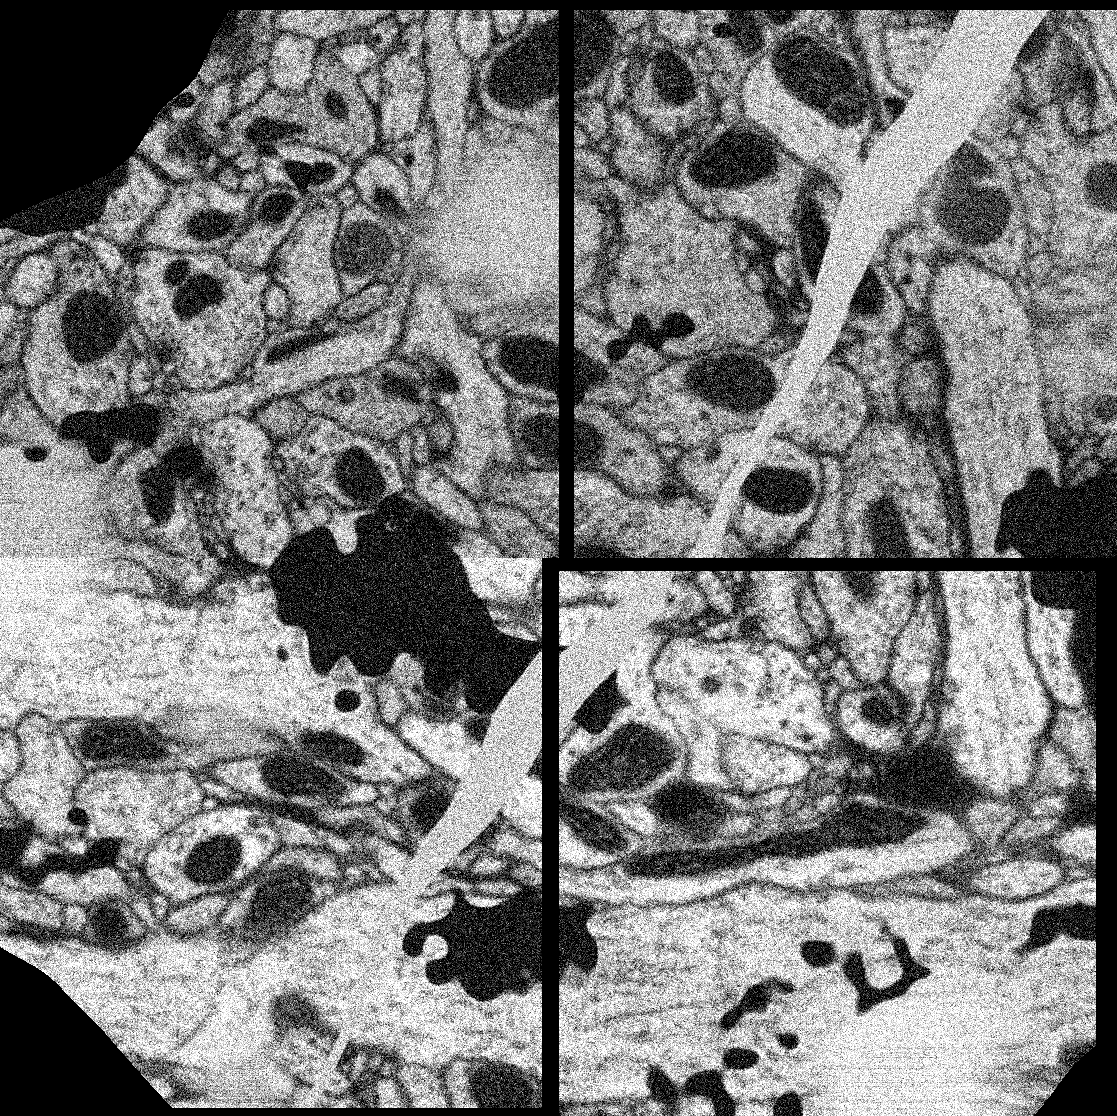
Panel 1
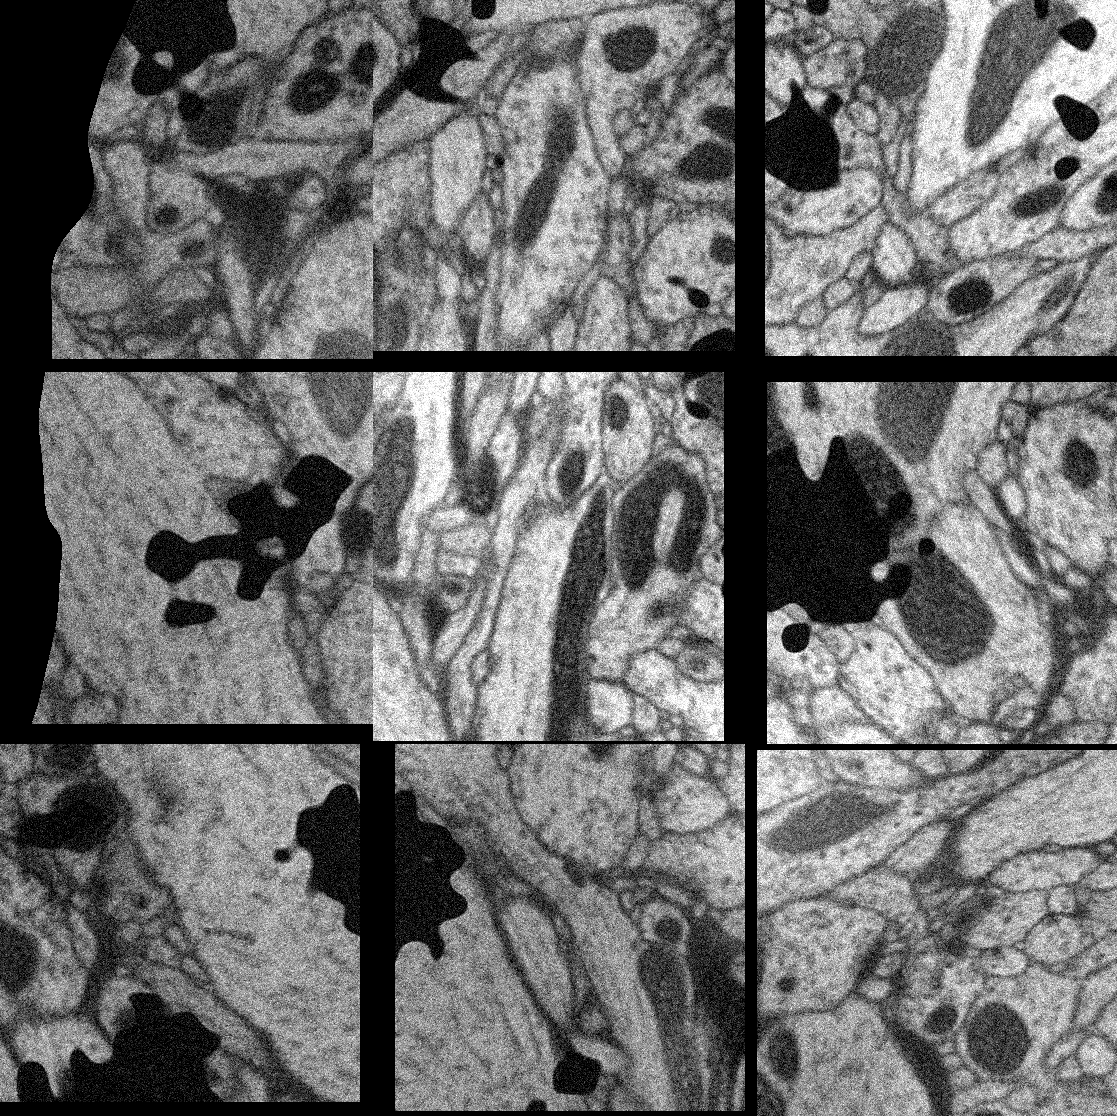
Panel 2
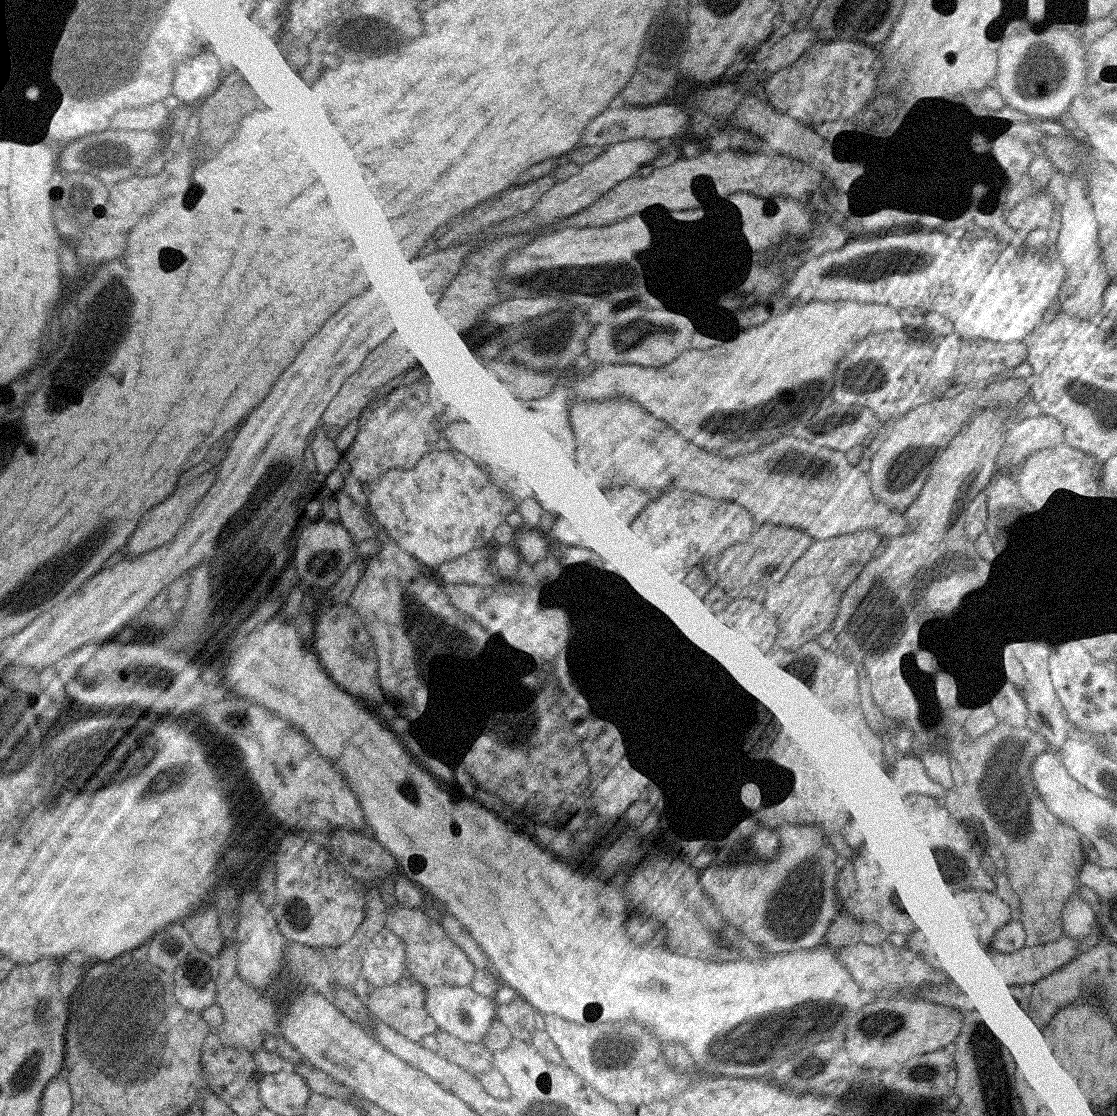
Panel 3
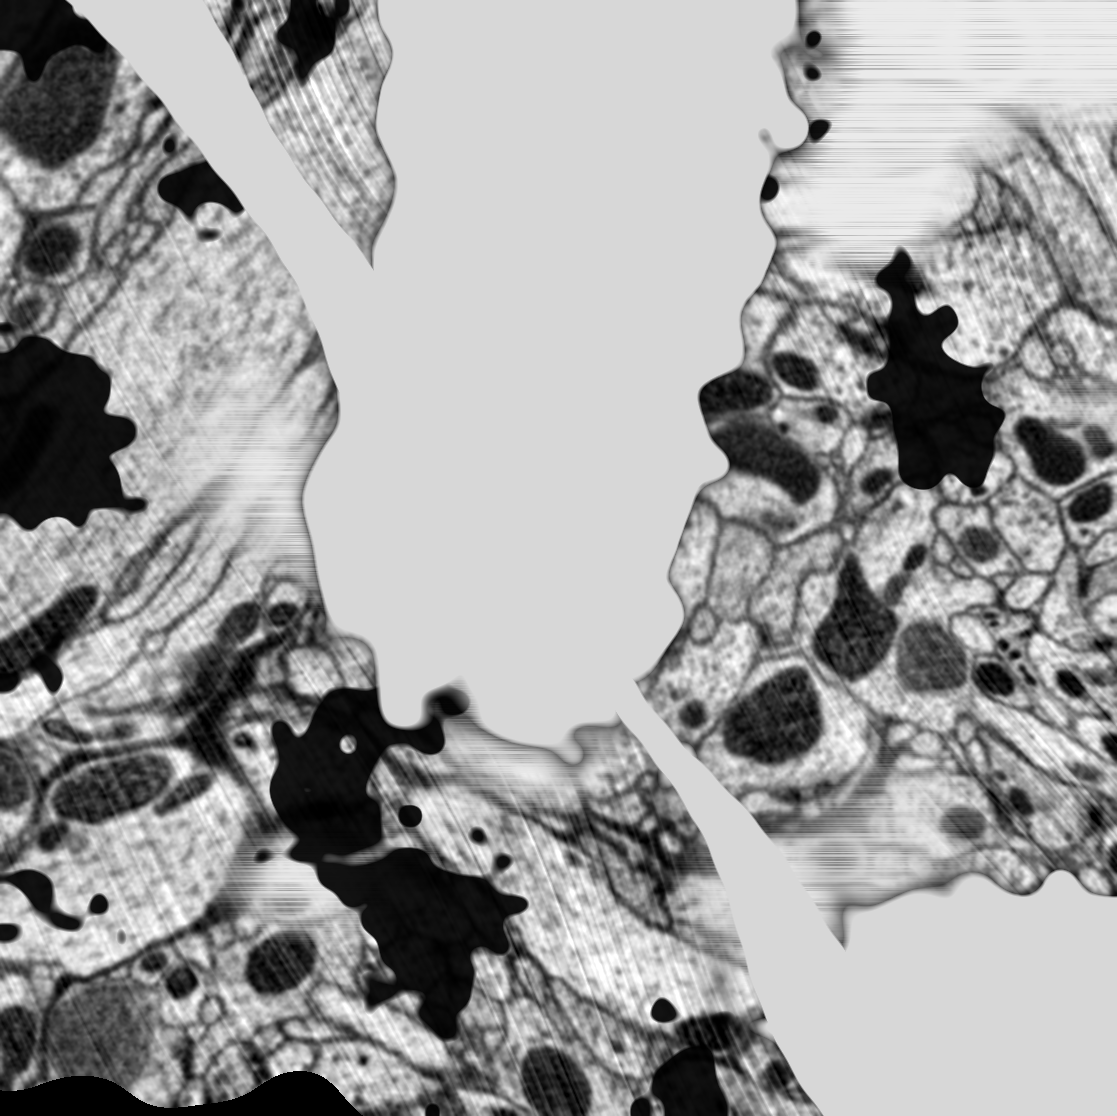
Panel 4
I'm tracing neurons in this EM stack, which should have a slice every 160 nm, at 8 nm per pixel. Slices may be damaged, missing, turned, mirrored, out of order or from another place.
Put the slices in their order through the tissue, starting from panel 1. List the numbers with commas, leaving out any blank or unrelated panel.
1, 3, 4, 2

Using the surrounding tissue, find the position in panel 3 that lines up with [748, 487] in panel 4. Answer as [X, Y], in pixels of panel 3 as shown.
[775, 496]

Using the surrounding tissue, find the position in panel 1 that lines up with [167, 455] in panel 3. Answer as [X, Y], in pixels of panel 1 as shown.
[957, 930]

